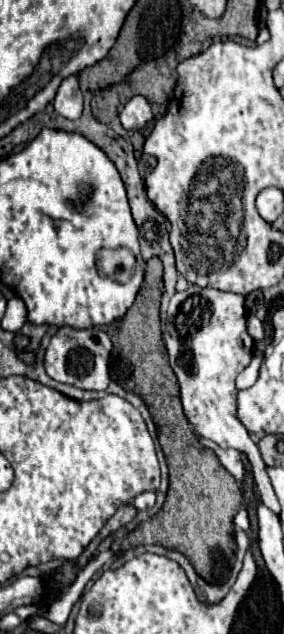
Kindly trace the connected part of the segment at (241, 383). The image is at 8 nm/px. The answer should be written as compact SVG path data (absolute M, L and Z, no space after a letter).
M254 354L252 360L250 360L250 364L248 364L248 366L238 374L238 378L236 378L236 388L238 388L238 390L248 388L248 386L252 386L252 384L256 382L260 364L262 364L262 354Z

